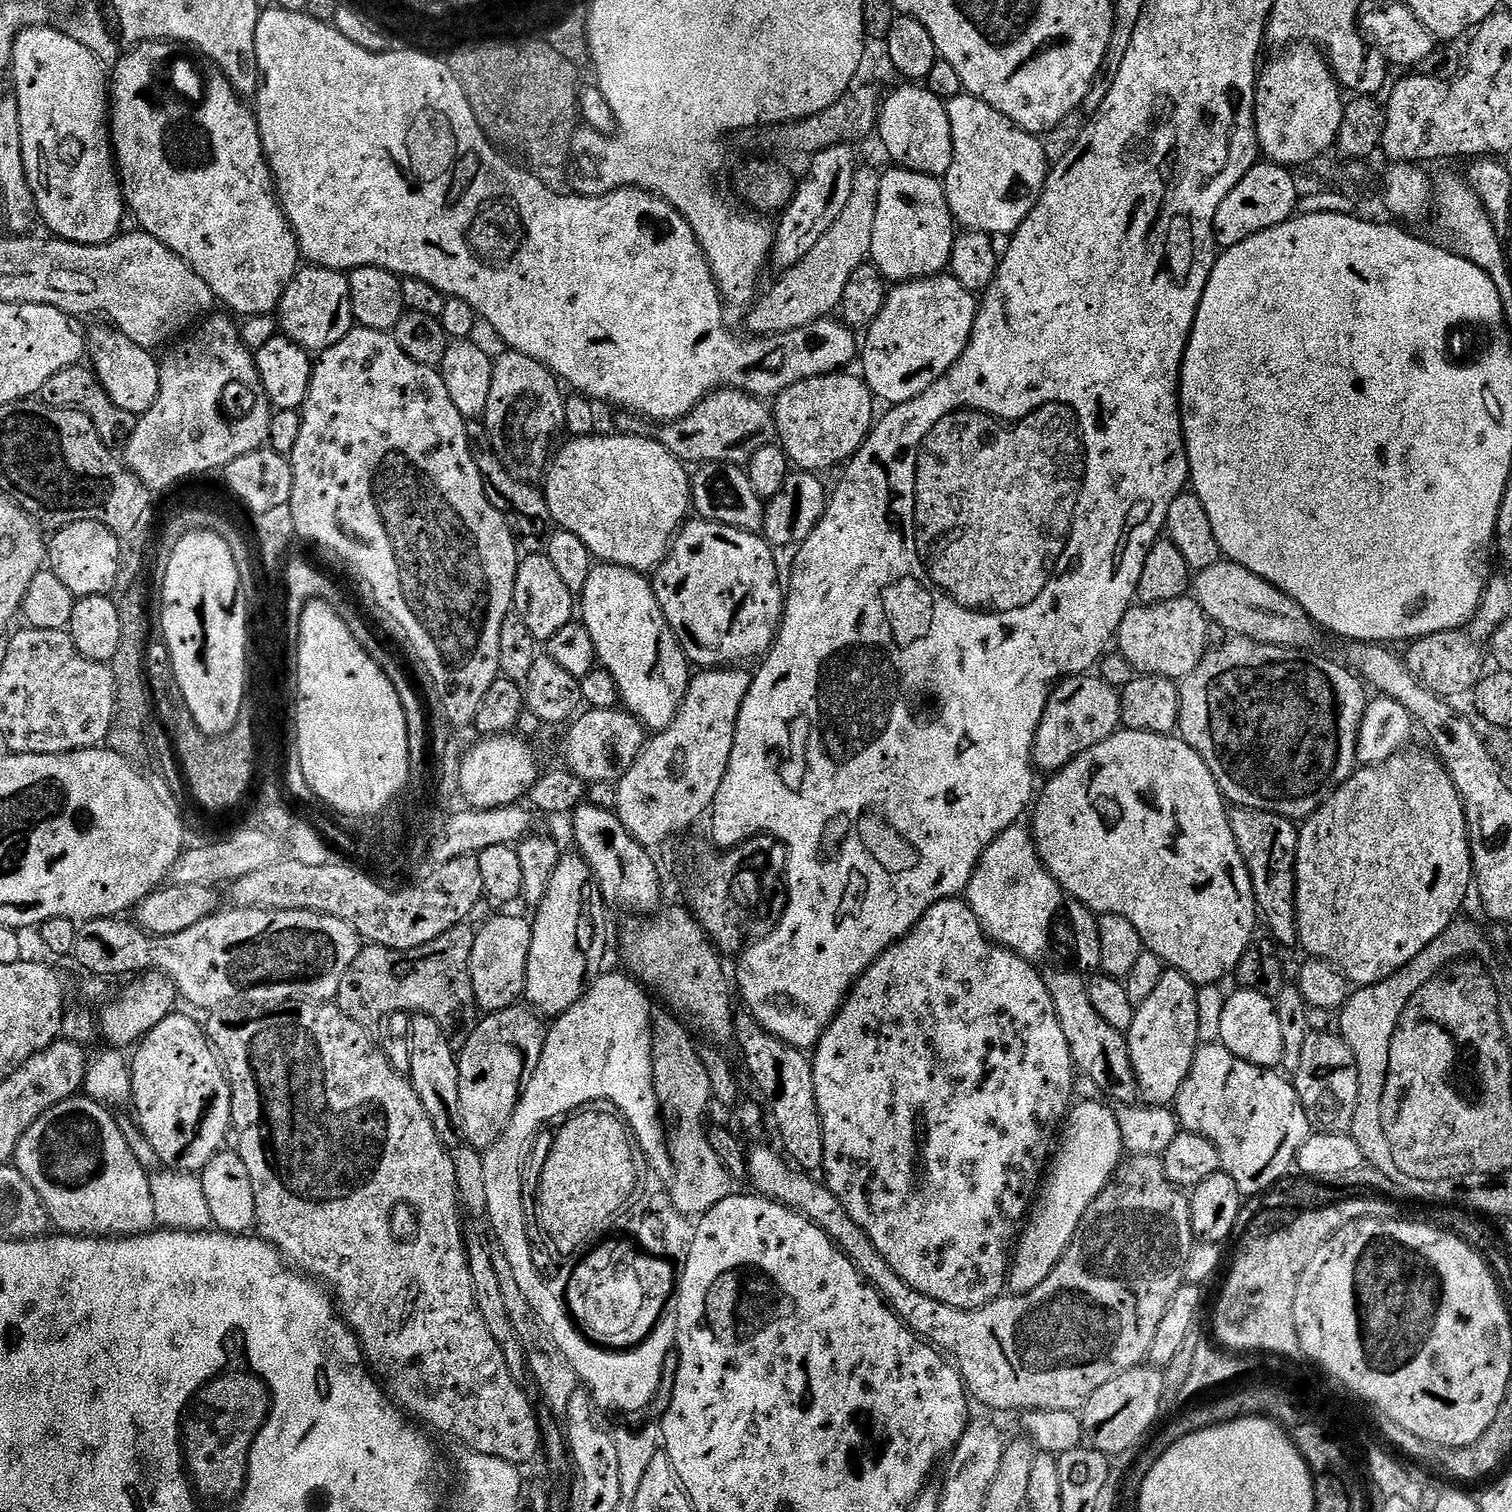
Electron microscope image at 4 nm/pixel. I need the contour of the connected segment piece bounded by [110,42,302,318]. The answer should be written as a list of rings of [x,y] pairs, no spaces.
[[[149,42],[139,45],[127,56],[121,55],[115,61],[110,72],[110,139],[114,153],[114,167],[118,173],[120,191],[124,194],[124,203],[127,211],[136,215],[139,231],[150,234],[158,242],[166,245],[176,256],[180,256],[196,272],[199,278],[209,286],[215,299],[226,307],[233,308],[240,315],[240,318],[252,316],[269,315],[279,305],[284,291],[287,290],[289,282],[295,278],[298,265],[302,257],[300,248],[296,245],[296,236],[284,217],[284,209],[280,207],[279,199],[274,191],[274,177],[269,169],[267,159],[264,155],[264,148],[260,145],[260,131],[257,130],[256,117],[251,111],[248,112],[236,101],[233,85],[218,72],[213,72],[208,78],[208,85],[200,96],[200,105],[188,108],[180,104],[176,96],[168,88],[164,88],[164,76],[160,73],[160,67],[164,64],[164,52],[159,43]]]

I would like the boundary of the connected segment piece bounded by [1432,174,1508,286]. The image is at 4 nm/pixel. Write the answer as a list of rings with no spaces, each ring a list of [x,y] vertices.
[[[1450,174],[1436,180],[1433,185],[1432,215],[1439,241],[1457,256],[1464,257],[1492,278],[1497,286],[1508,278],[1504,252],[1498,240],[1498,230],[1485,212],[1481,200],[1463,177]]]

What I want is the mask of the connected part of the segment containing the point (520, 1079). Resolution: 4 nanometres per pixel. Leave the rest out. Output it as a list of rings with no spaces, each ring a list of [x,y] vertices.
[[[515,1004],[508,1008],[503,1008],[500,1012],[489,1012],[483,1017],[483,1019],[484,1021],[482,1021],[481,1024],[469,1034],[468,1041],[464,1044],[464,1049],[459,1049],[458,1052],[458,1074],[460,1075],[458,1078],[458,1102],[460,1103],[458,1128],[462,1133],[463,1139],[465,1136],[465,1138],[468,1139],[465,1141],[477,1150],[488,1150],[492,1148],[500,1137],[504,1135],[505,1129],[508,1127],[512,1116],[517,1115],[522,1085],[525,1083],[526,1077],[533,1072],[536,1066],[538,1066],[539,1056],[542,1054],[548,1029],[545,1021],[541,1019],[535,1011],[529,1010],[522,1004]]]

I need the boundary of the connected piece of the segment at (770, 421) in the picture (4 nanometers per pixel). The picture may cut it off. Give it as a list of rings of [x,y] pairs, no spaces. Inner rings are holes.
[[[717,390],[704,397],[695,408],[689,410],[680,420],[665,423],[662,442],[670,454],[674,454],[685,465],[703,466],[706,464],[743,465],[749,461],[756,451],[771,445],[776,436],[776,422],[769,405],[761,402],[757,397],[748,395],[747,392],[735,390]]]

